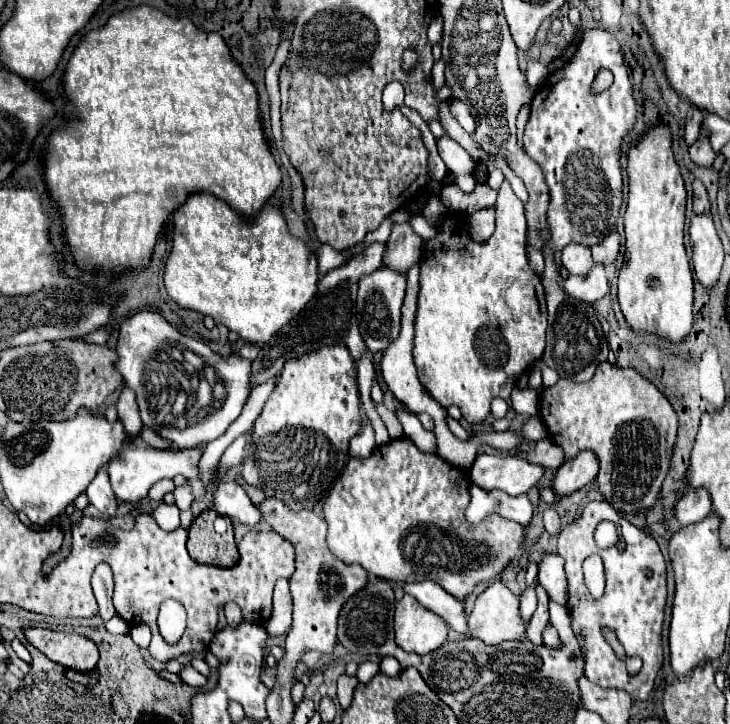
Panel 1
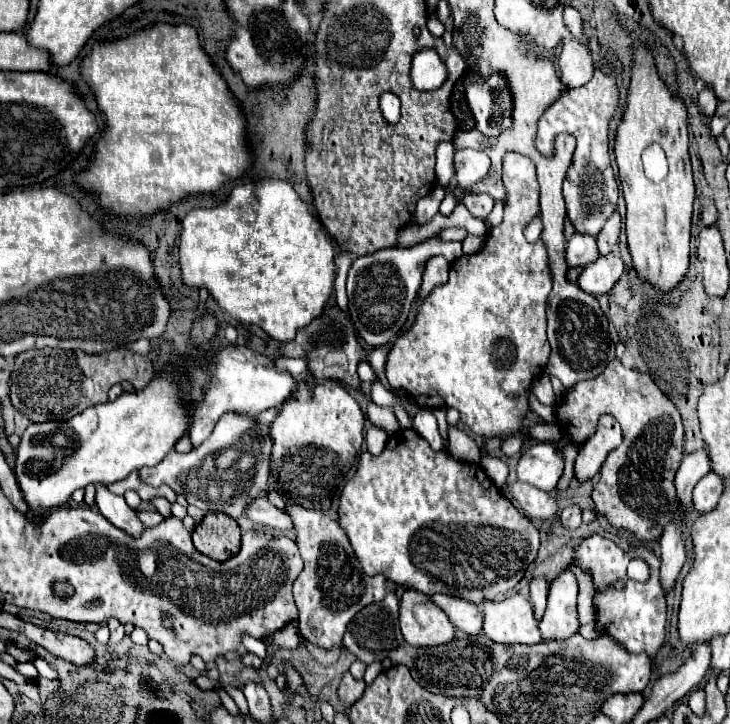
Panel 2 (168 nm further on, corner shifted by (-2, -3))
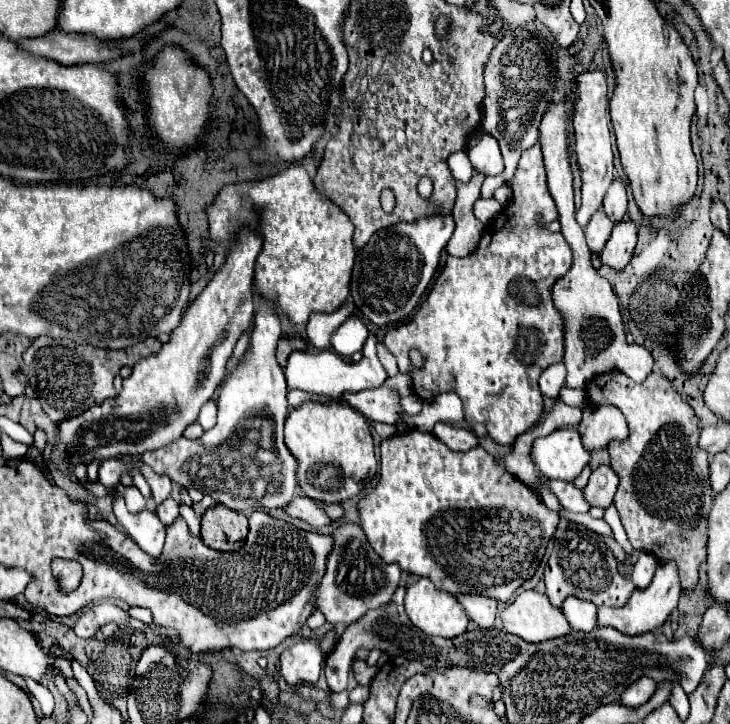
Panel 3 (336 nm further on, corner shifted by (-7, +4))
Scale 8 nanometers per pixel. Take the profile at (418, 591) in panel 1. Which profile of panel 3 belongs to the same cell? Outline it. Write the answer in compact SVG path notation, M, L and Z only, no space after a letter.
M459 594L457 598L475 624L481 628L493 628L497 616L497 600L477 594Z

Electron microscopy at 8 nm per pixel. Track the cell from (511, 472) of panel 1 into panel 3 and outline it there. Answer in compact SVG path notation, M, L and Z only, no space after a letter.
M559 428L535 440L531 456L537 470L551 480L575 480L591 462L591 450L581 444L577 428Z

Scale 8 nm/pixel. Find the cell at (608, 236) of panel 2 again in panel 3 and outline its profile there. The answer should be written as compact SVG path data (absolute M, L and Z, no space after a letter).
M615 178L611 182L611 186L605 194L605 200L603 200L603 208L613 222L623 220L623 216L627 212L627 192L625 192L625 182L621 178Z

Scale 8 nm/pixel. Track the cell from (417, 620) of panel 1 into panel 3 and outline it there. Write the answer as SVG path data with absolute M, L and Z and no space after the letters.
M419 578L407 586L405 610L411 622L431 636L455 638L463 634L469 624L469 616L457 596L437 590L427 578Z

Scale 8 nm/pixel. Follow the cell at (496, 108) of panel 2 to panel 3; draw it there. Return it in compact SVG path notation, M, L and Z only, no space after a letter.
M535 20L533 24L529 24L527 28L517 28L515 32L507 32L503 38L499 38L495 42L495 48L489 54L487 66L485 66L485 88L487 88L487 96L483 100L483 110L481 110L481 126L487 134L491 134L499 146L501 146L501 154L505 158L505 169L503 173L497 176L487 176L481 187L481 198L491 198L493 192L505 182L511 180L519 156L523 150L531 148L537 140L539 140L539 124L543 114L547 112L547 108L551 106L551 102L561 102L565 98L565 88L555 88L557 86L557 62L555 62L555 38L547 32L547 28L543 28L543 24L539 20Z

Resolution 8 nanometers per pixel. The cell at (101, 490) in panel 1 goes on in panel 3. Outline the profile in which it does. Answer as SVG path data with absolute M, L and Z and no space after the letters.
M121 494L113 496L113 512L121 522L121 526L127 528L129 536L137 542L137 546L143 552L147 552L153 558L161 556L163 544L165 544L165 526L153 512L149 510L143 510L139 514L127 512L125 500Z

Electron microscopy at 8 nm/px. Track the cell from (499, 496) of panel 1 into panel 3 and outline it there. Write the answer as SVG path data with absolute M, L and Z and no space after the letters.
M543 478L543 482L551 488L551 492L559 498L561 506L569 512L589 512L589 502L583 496L583 490L575 488L573 482L565 482L565 480L547 480Z

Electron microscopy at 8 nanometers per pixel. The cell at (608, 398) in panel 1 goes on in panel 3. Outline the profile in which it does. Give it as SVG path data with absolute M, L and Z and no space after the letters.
M619 370L597 374L587 384L587 398L591 404L615 404L629 426L625 440L613 440L609 444L611 466L619 476L619 488L615 492L615 506L621 524L627 532L633 548L649 552L659 564L675 562L683 590L693 590L699 582L699 566L707 560L707 516L711 512L711 484L709 484L709 456L697 444L701 428L693 408L675 392L665 376L649 374L645 382L635 384Z

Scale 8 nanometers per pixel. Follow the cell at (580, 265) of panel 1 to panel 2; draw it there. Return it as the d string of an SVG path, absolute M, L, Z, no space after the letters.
M574 233L566 245L568 267L586 267L588 263L596 261L598 257L600 257L600 253L596 247L596 239L592 235Z

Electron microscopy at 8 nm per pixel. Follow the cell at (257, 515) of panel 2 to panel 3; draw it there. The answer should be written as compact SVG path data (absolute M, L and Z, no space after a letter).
M297 496L285 510L287 510L289 516L301 518L307 524L311 524L313 528L321 528L321 526L333 524L333 520L327 516L323 506L319 502L315 502L315 500L311 500L311 498L307 498L307 496Z

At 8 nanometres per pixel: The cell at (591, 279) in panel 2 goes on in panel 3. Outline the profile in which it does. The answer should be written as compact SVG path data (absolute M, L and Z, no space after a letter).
M629 218L621 220L619 224L613 226L613 232L601 252L601 262L615 270L625 268L635 252L635 242L637 242L637 224Z

